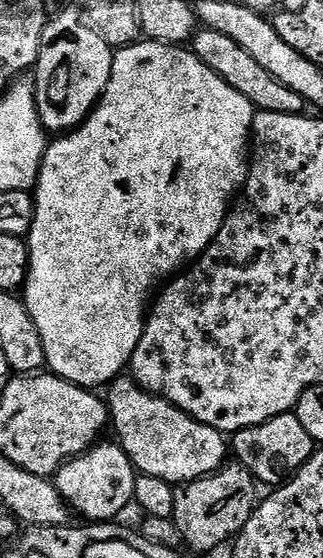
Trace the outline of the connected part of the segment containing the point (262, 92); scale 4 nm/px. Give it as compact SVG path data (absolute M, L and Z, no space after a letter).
M202 28L191 42L191 52L204 65L211 67L211 71L215 71L215 75L219 75L219 79L223 79L223 83L235 87L235 91L239 91L239 95L243 95L243 99L247 99L253 104L254 110L279 115L306 112L307 106L302 97L295 95L295 91L291 91L291 87L283 87L283 83L279 83L279 79L275 79L268 71L263 71L263 67L259 67L259 63L255 63L255 59L251 59L251 55L247 55L247 51L243 51L243 47L239 47L239 43L227 39L227 35L219 35L219 31Z

